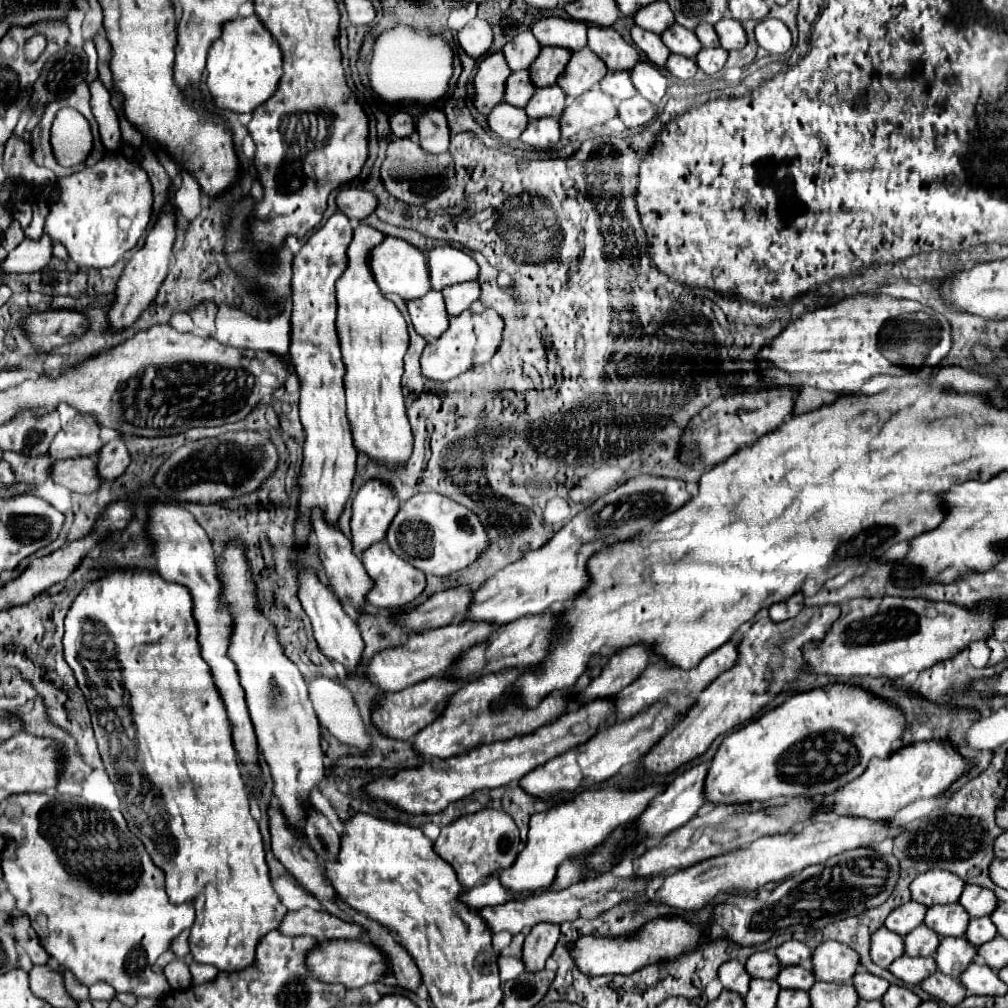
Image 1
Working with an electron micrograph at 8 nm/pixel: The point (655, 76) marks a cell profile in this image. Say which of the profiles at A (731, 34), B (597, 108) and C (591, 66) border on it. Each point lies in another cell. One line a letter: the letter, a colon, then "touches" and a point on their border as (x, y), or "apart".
A: apart
B: apart
C: apart

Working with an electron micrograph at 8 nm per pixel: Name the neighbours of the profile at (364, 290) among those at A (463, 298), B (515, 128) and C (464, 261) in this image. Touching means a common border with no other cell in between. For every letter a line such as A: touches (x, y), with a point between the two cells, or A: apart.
A: apart
B: apart
C: apart

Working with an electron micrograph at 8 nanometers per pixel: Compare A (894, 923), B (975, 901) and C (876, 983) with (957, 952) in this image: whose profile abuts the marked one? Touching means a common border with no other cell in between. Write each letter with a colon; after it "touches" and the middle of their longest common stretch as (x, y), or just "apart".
A: apart
B: apart
C: apart

